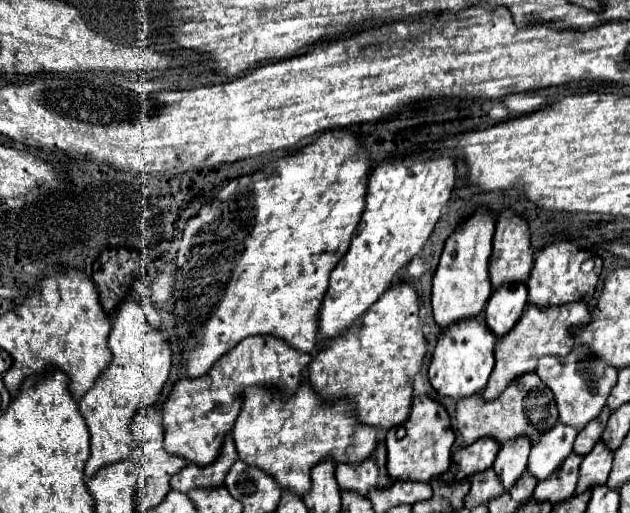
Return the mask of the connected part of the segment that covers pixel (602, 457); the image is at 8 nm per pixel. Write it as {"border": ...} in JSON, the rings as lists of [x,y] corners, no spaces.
{"border":[[[599,440],[595,448],[587,456],[583,456],[575,494],[581,494],[593,486],[605,484],[611,472],[611,462],[613,462],[613,452],[605,446],[603,440]]]}

